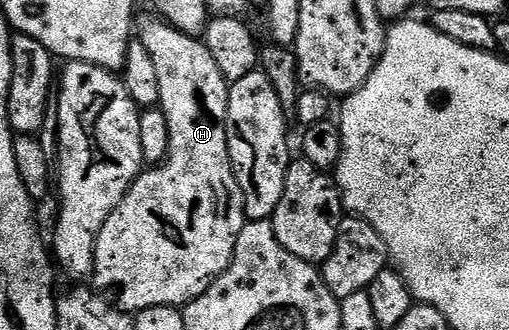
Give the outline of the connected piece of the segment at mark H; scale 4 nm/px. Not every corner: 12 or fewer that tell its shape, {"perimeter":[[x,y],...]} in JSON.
{"perimeter":[[138,25],[169,150],[97,234],[96,289],[185,306],[245,223],[213,54]]}

